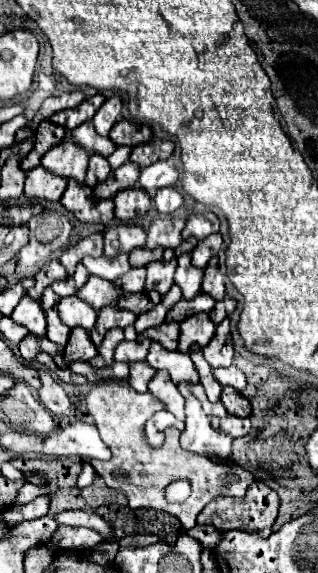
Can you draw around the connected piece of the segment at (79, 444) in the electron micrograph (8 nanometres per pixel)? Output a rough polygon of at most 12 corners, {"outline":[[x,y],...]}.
{"outline":[[76,422],[54,434],[54,452],[108,460],[94,424]]}

